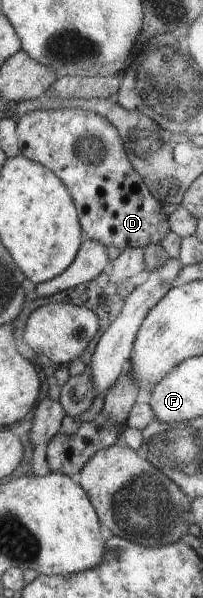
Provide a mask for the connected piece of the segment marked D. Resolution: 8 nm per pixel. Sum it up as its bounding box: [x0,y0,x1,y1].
[16,108,172,251]

